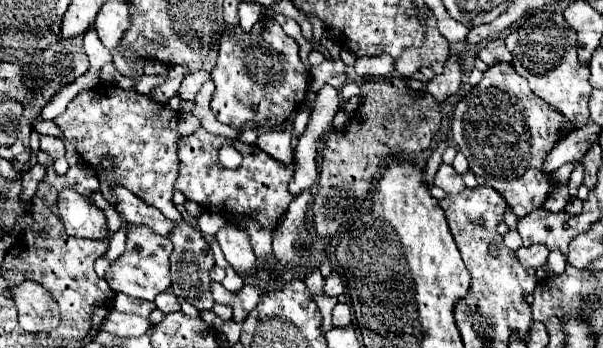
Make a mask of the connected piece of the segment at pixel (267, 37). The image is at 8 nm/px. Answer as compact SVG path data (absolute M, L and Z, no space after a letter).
M260 17L252 33L242 33L240 27L220 39L218 63L212 71L216 85L210 107L220 123L232 125L236 131L244 129L244 123L254 121L262 127L278 127L304 103L310 85L310 75L298 55L298 43L284 33L284 29L272 17Z

